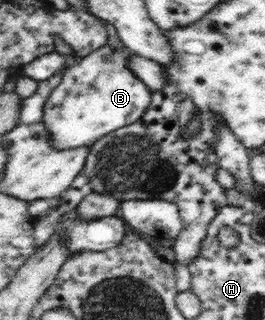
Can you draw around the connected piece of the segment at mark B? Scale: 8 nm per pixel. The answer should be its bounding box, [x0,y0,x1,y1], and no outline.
[43,44,151,150]

